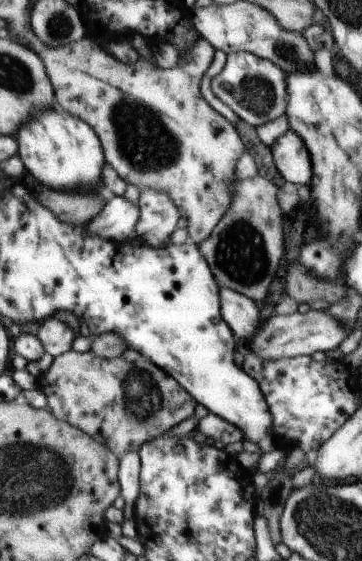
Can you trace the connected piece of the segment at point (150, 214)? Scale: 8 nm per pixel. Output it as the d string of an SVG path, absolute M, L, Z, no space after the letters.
M141 189L140 207L142 217L136 228L137 236L152 247L171 245L182 215L175 199L160 190Z

